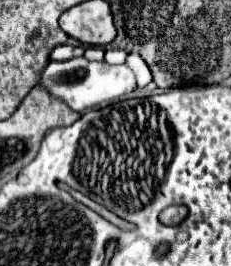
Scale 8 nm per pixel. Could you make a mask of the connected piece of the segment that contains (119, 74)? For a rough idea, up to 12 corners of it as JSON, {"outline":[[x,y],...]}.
{"outline":[[51,60],[37,84],[75,112],[137,88],[127,64]]}

